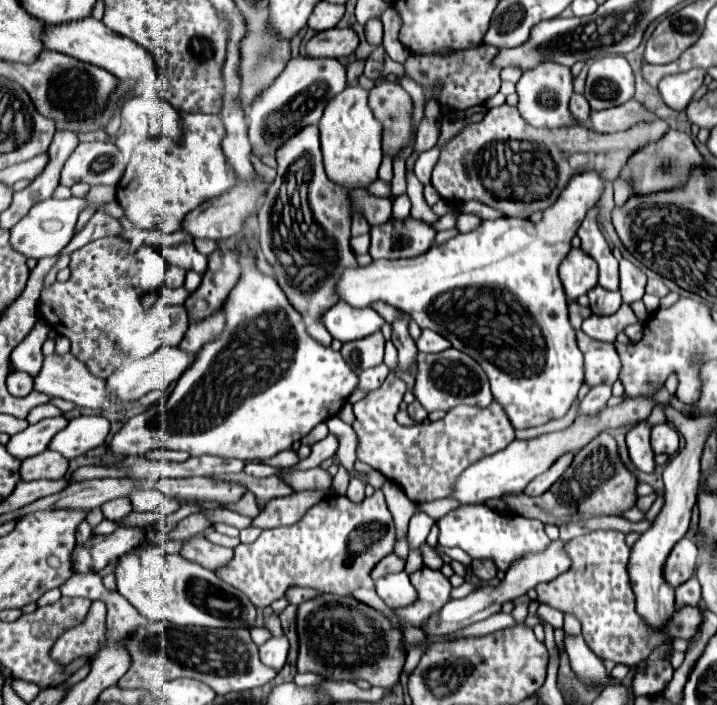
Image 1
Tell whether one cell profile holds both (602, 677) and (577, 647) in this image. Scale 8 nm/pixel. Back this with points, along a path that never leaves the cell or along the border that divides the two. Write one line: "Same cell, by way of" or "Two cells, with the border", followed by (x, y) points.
Same cell, by way of (588, 662)

